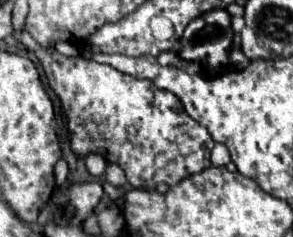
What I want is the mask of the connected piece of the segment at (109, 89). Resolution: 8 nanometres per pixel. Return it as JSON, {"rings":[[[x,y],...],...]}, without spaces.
{"rings":[[[24,28],[18,30],[16,36],[26,48],[36,52],[52,90],[62,100],[72,132],[72,150],[76,154],[102,154],[106,160],[122,166],[134,188],[146,190],[154,190],[160,182],[174,186],[212,166],[212,136],[186,114],[182,102],[172,92],[160,90],[148,80],[122,74],[108,64],[84,60],[82,56],[68,58],[58,52],[48,52],[38,46]]]}

